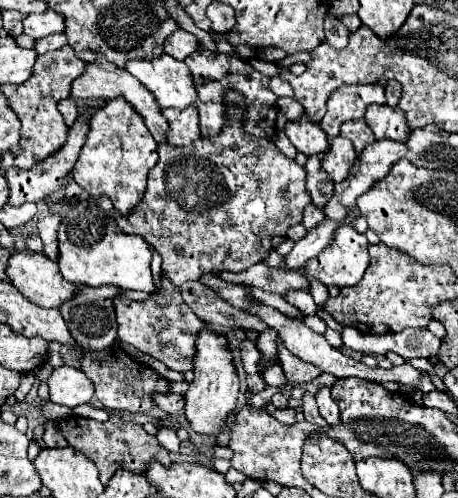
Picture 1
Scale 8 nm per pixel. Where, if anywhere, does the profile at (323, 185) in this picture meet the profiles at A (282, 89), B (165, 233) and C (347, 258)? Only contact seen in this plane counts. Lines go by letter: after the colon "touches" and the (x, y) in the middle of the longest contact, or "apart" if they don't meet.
A: apart
B: touches (306, 185)
C: apart

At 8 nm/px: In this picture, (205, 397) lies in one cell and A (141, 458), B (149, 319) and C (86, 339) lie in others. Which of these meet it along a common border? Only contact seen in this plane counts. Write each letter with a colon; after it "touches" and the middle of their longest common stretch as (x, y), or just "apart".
A: apart
B: touches (197, 348)
C: apart

